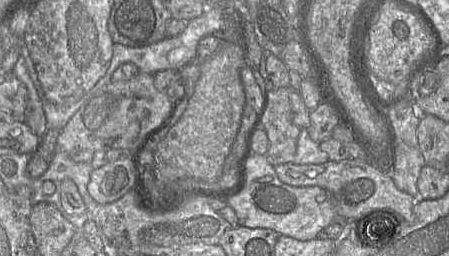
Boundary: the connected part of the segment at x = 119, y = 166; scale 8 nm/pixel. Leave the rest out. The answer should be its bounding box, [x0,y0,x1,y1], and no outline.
[88,153,137,204]

